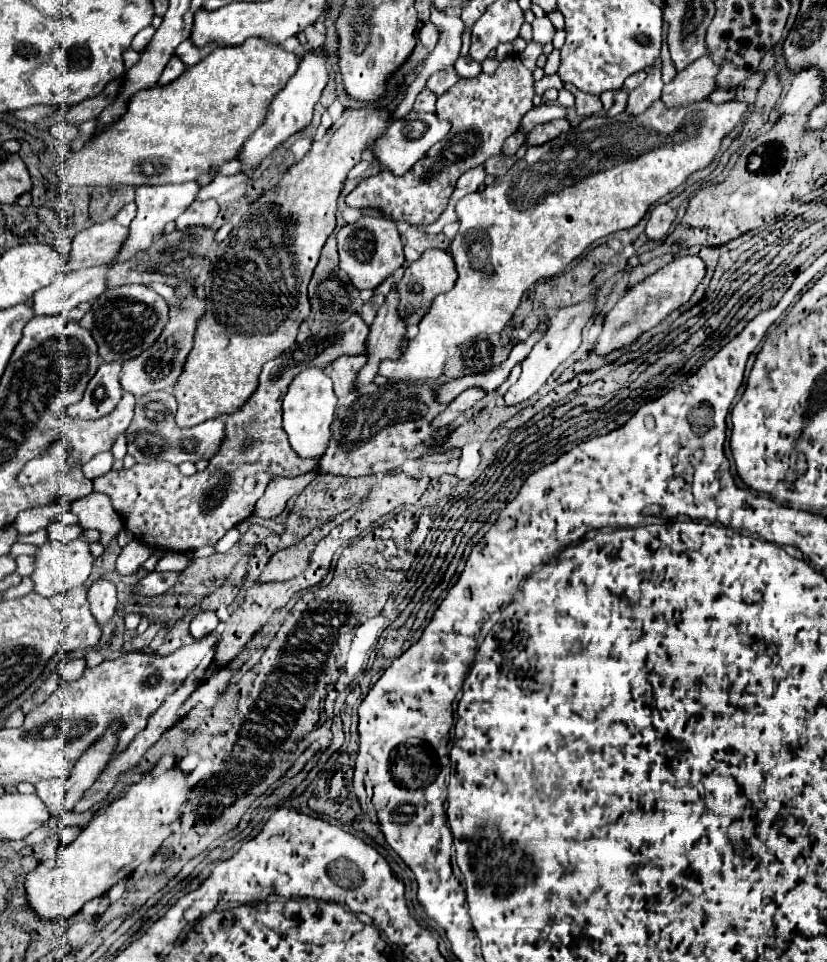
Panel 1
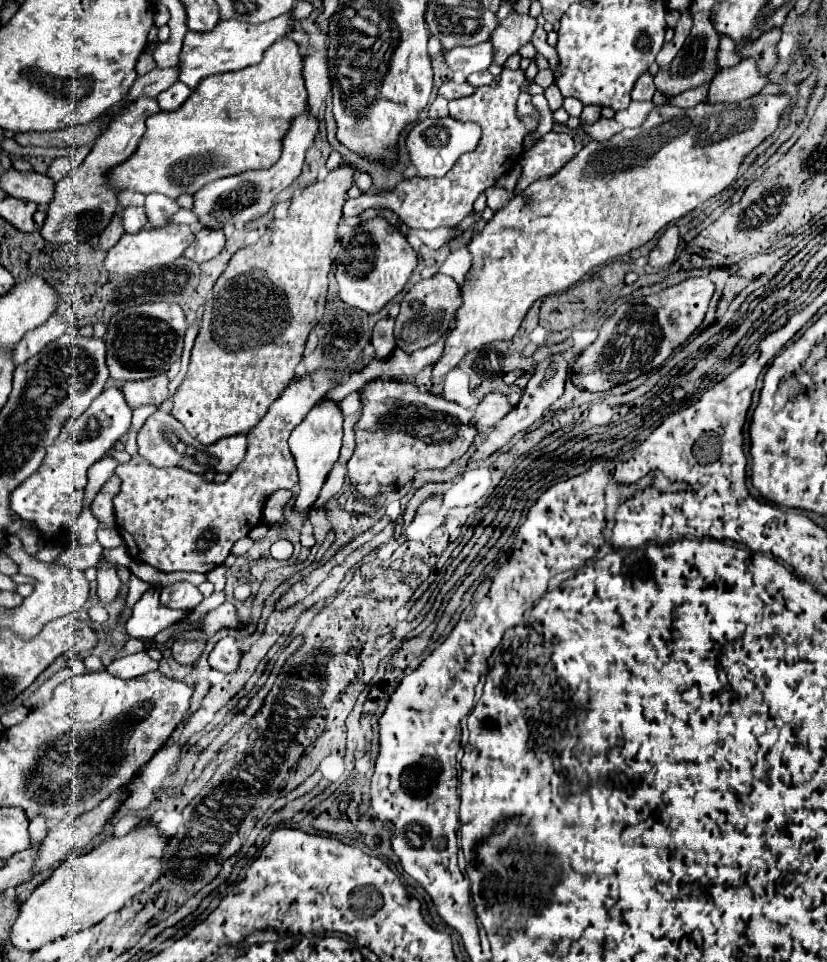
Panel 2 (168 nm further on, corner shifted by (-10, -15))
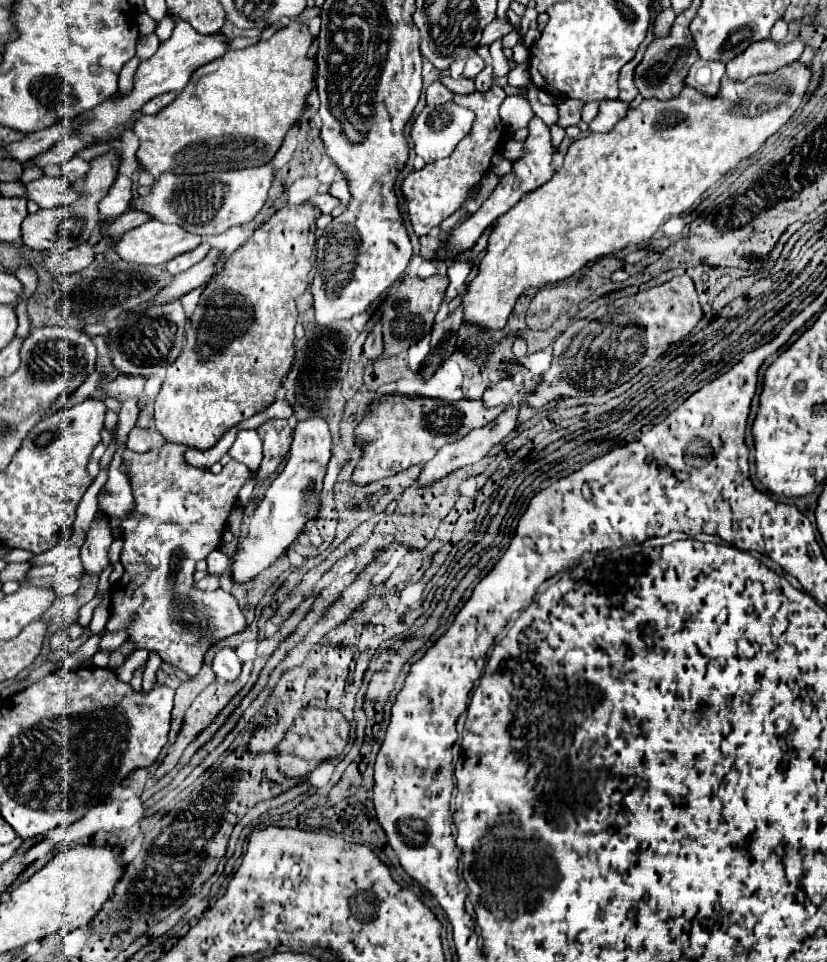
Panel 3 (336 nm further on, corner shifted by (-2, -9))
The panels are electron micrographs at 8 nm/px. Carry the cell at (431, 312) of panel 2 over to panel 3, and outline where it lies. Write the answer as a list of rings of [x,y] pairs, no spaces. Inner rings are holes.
[[[404,276],[398,286],[386,296],[384,300],[384,354],[382,358],[396,356],[400,352],[406,352],[414,342],[418,342],[422,336],[432,332],[434,316],[444,300],[444,290],[448,288],[446,276],[430,276],[430,278],[410,278]]]

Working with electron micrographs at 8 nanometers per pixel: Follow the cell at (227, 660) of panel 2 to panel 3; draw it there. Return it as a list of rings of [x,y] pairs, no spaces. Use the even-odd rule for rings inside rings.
[[[222,648],[212,660],[212,670],[218,682],[232,682],[240,674],[240,660],[232,648]]]

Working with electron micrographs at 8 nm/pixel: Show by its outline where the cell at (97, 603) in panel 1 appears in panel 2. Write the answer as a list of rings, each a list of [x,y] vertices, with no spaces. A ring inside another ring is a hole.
[[[106,558],[96,568],[98,570],[98,598],[102,602],[114,602],[120,590],[120,578],[116,574],[116,564],[108,562]]]

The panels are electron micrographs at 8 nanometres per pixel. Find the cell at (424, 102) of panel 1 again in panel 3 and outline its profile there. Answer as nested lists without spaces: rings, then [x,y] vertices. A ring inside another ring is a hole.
[[[434,82],[426,88],[426,104],[444,104],[444,102],[450,102],[452,100],[452,92],[448,88],[444,88],[440,82]]]

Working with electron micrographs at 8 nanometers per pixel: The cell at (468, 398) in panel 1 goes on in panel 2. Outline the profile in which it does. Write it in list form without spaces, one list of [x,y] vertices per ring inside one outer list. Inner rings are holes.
[[[492,392],[492,394],[484,396],[484,400],[476,408],[476,426],[480,428],[480,432],[486,432],[498,420],[502,420],[512,408],[514,408],[514,404],[508,402],[508,396],[500,394],[500,392]]]

